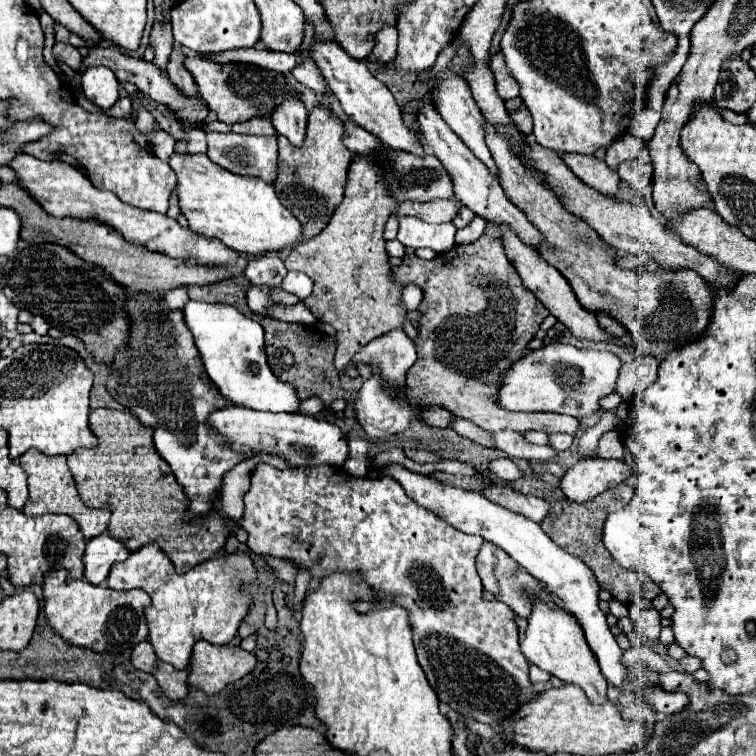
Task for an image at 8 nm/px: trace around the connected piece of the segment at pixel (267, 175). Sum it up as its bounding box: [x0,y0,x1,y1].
[206,133,278,185]

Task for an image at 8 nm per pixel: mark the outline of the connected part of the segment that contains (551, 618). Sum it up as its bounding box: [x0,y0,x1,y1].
[520,601,608,705]

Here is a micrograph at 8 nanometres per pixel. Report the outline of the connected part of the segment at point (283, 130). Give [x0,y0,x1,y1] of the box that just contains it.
[272,99,308,147]

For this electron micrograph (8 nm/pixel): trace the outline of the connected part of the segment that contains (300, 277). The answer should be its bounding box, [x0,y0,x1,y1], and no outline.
[280,271,312,301]

